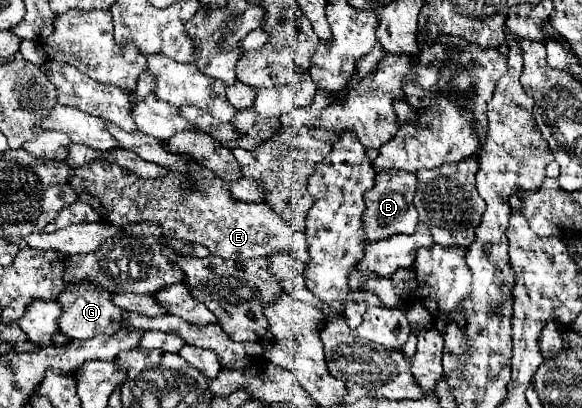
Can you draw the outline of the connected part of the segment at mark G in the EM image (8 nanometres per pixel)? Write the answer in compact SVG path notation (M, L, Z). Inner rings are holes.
M92 281L68 285L66 291L62 291L62 295L58 297L58 303L62 303L62 307L64 307L62 317L58 319L58 327L62 327L62 331L66 335L70 335L70 339L90 339L100 333L112 335L114 331L124 327L124 313L126 313L118 305L114 305L112 299L114 299L114 293L106 291L104 287L100 287Z

